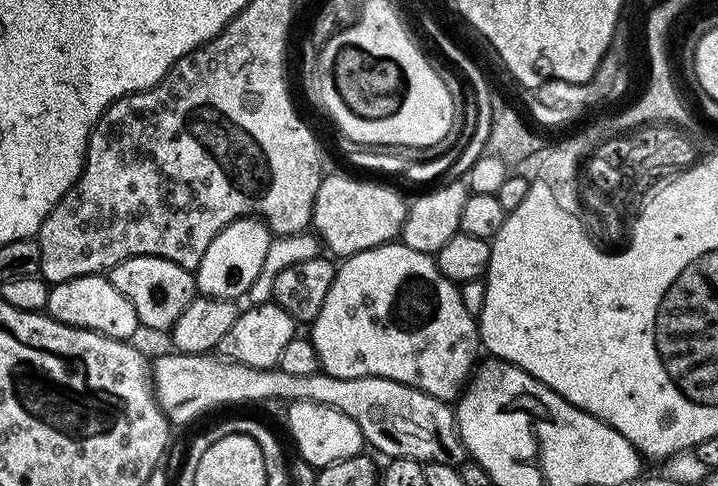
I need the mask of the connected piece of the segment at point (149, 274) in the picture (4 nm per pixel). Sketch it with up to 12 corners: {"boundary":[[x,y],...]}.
{"boundary":[[157,256],[106,273],[141,325],[167,333],[197,295],[189,269]]}

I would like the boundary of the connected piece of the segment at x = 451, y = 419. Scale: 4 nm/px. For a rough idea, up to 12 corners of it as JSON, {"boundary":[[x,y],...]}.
{"boundary":[[153,359],[172,426],[223,404],[342,410],[384,458],[457,466],[453,405],[390,378]]}

